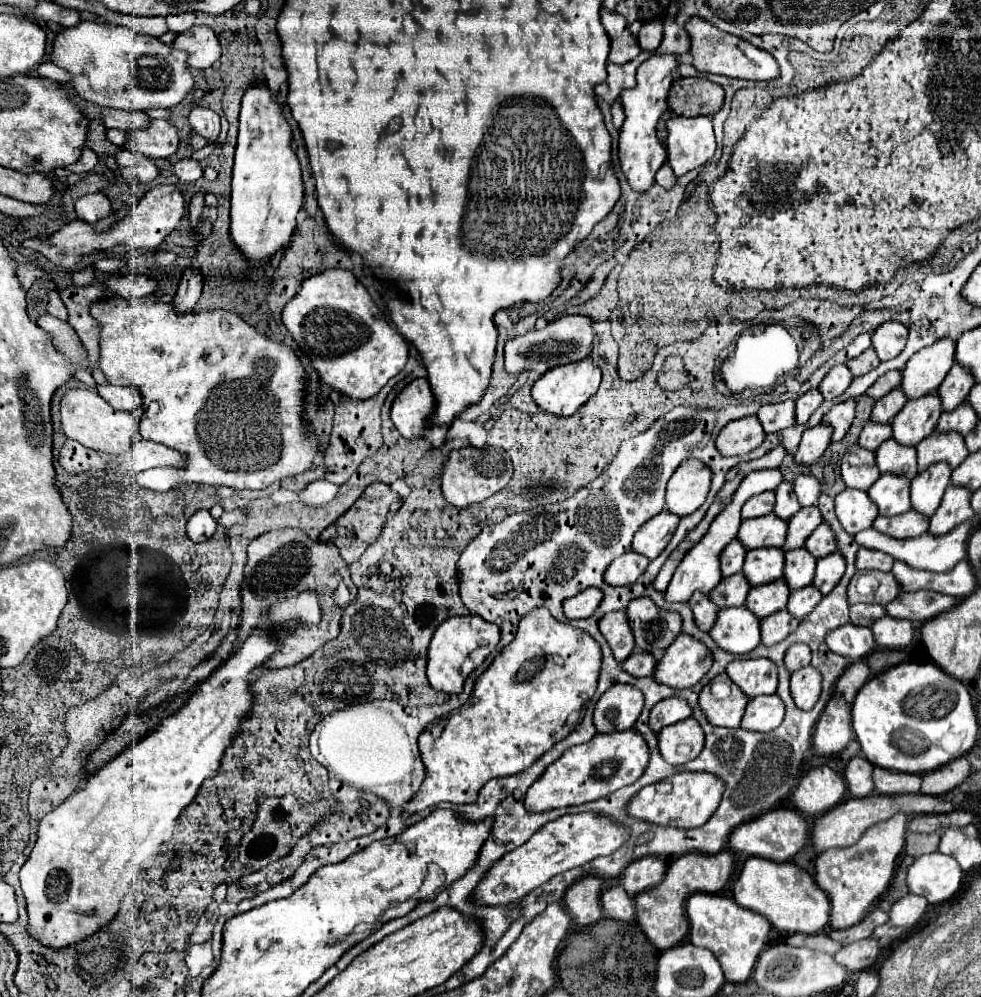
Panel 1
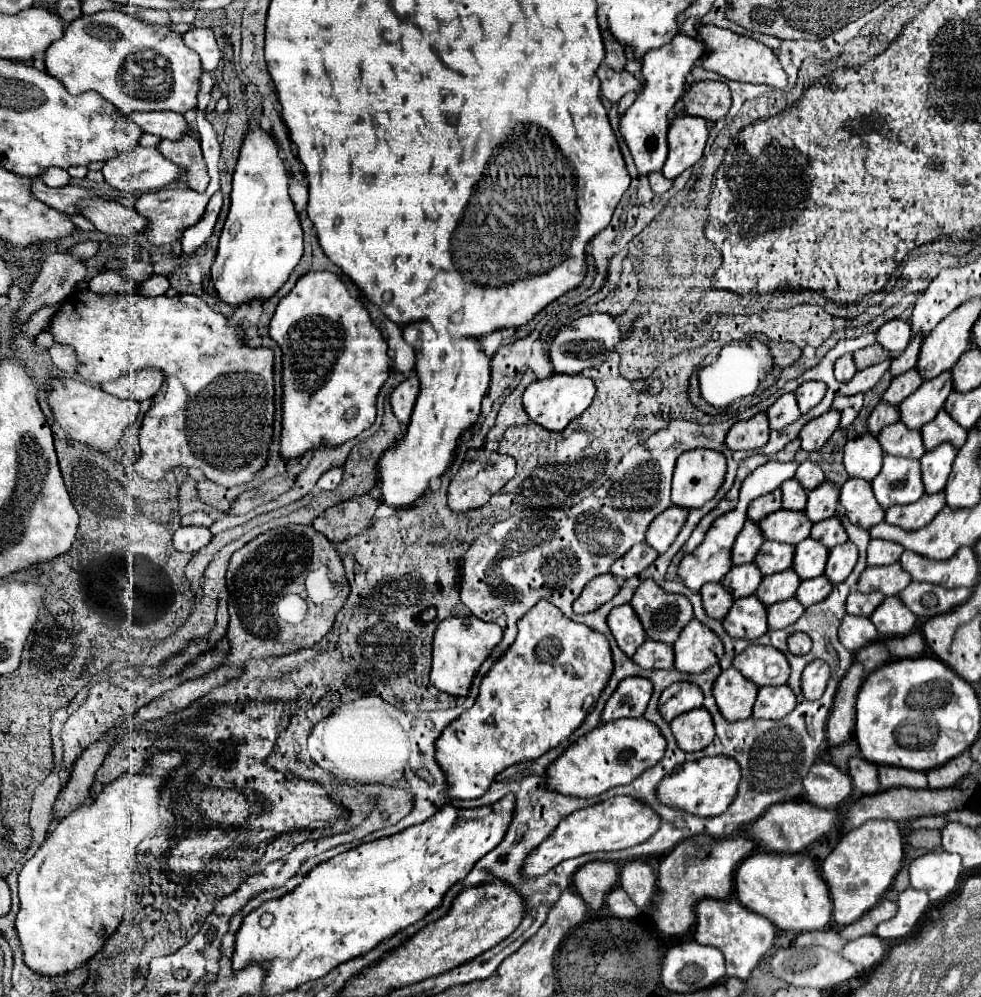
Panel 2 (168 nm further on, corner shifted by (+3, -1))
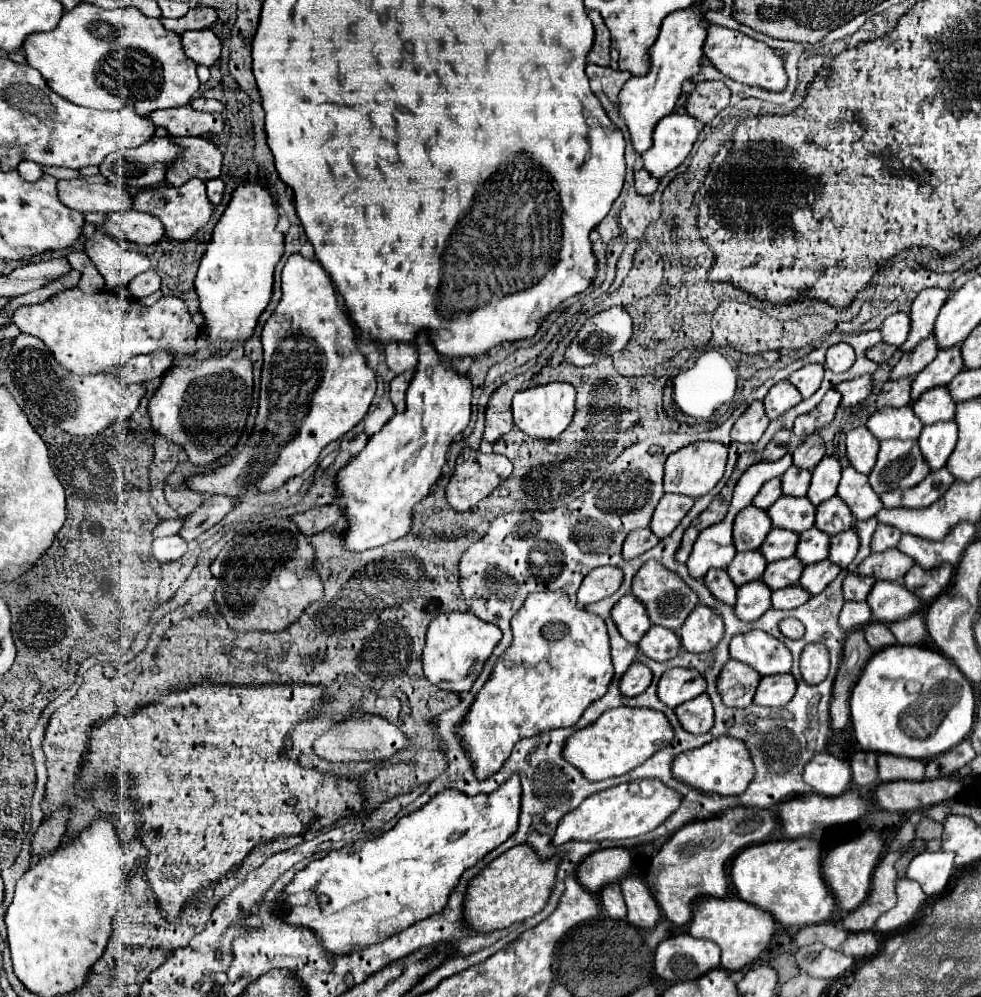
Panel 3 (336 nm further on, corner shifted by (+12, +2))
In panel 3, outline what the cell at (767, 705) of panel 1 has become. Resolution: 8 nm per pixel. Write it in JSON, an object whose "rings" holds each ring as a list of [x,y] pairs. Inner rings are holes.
{"rings":[[[790,672],[776,676],[762,676],[754,696],[754,704],[780,708],[782,704],[788,704],[792,700],[794,692],[796,692],[796,680]]]}

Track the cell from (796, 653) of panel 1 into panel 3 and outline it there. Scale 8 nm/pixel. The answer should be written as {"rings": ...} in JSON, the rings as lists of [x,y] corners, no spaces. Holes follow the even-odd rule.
{"rings":[[[784,618],[780,622],[780,630],[786,638],[792,638],[792,640],[798,640],[804,636],[804,624],[796,618]]]}

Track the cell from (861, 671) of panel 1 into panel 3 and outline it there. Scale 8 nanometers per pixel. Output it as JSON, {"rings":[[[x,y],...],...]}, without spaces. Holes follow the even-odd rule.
{"rings":[[[870,622],[864,626],[864,634],[868,644],[872,646],[872,650],[882,650],[886,646],[894,644],[894,634],[890,632],[888,624],[878,624],[878,622]]]}

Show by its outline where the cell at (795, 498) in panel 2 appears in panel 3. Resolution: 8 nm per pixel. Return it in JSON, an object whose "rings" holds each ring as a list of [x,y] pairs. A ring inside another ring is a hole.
{"rings":[[[790,466],[784,476],[782,476],[782,490],[788,496],[806,496],[808,486],[810,486],[812,470],[804,470],[798,466]]]}

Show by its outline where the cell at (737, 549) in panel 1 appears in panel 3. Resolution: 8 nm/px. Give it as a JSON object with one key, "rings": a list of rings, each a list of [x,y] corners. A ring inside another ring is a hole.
{"rings":[[[748,506],[744,508],[734,522],[734,544],[738,552],[756,550],[762,546],[762,540],[772,530],[770,516],[766,510]]]}

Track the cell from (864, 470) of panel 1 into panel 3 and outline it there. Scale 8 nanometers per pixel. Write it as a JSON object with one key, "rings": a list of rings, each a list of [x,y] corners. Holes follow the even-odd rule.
{"rings":[[[866,426],[854,428],[846,436],[846,448],[848,448],[850,464],[858,472],[870,474],[876,464],[876,454],[878,454],[878,440],[874,438],[874,434]]]}

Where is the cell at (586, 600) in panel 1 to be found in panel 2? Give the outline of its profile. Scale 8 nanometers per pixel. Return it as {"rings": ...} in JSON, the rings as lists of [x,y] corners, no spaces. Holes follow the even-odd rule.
{"rings":[[[611,573],[607,575],[599,575],[593,581],[589,581],[583,589],[583,593],[575,599],[573,603],[573,611],[575,613],[591,613],[595,609],[599,609],[603,603],[607,603],[619,589],[621,581],[615,579]]]}

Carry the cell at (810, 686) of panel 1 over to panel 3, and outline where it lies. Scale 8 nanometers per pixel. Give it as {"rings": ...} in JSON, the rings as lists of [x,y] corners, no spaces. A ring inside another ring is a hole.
{"rings":[[[814,642],[804,648],[800,656],[800,670],[802,678],[808,684],[820,684],[828,676],[828,666],[830,666],[830,654],[822,642]]]}

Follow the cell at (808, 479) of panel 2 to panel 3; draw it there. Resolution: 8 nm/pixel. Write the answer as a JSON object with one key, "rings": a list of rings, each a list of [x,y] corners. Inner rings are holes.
{"rings":[[[818,432],[810,434],[804,438],[804,442],[792,452],[794,456],[794,464],[800,466],[800,468],[808,468],[808,470],[814,470],[816,464],[824,458],[824,440]]]}

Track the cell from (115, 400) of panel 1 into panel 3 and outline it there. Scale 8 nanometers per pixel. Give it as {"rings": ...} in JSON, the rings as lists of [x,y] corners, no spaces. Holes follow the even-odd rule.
{"rings":[[[166,350],[150,352],[146,356],[136,356],[122,370],[120,376],[126,384],[132,382],[148,382],[152,378],[160,378],[172,366],[172,354]]]}

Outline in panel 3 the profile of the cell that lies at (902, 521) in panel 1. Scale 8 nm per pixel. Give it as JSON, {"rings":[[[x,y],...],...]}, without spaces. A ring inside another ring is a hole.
{"rings":[[[944,466],[938,472],[930,472],[922,484],[916,484],[914,488],[904,488],[898,492],[884,492],[880,498],[884,502],[884,508],[926,508],[934,504],[954,482],[950,476],[950,470]]]}

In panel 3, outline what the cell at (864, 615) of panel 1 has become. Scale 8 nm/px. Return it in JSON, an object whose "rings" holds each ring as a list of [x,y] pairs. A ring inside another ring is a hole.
{"rings":[[[850,574],[844,580],[844,598],[846,600],[866,600],[868,592],[874,586],[874,578],[870,576],[858,576],[858,574]]]}

